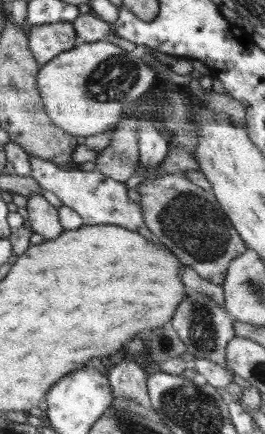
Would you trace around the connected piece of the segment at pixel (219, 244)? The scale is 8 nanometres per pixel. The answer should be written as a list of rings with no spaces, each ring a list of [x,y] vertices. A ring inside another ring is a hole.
[[[185,172],[159,174],[151,181],[146,178],[136,190],[139,192],[142,217],[154,237],[166,248],[175,251],[175,255],[197,275],[222,287],[231,262],[246,251],[245,241],[225,217],[221,204],[213,197],[214,192],[194,185]]]

